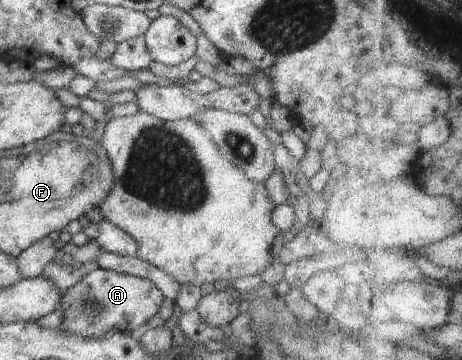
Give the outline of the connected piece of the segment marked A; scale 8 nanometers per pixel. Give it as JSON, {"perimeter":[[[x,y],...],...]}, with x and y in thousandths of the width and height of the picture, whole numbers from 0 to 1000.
{"perimeter":[[[212,744],[193,753],[193,761],[184,761],[180,778],[162,789],[158,800],[136,806],[132,844],[128,844],[128,858],[136,861],[136,894],[130,906],[145,928],[154,928],[154,933],[162,928],[171,939],[232,939],[249,917],[284,928],[301,906],[323,897],[327,883],[342,881],[344,861],[357,831],[359,825],[344,811],[344,800],[327,778],[310,778],[310,772],[279,761],[258,761],[258,756]]]}

